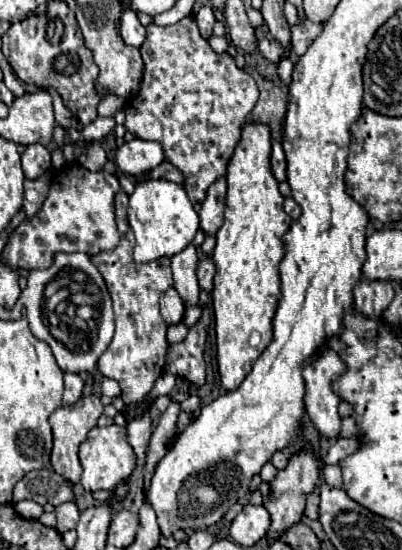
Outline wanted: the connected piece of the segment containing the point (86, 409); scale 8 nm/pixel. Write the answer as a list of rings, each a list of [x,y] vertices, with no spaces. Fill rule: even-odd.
[[[89,394],[79,398],[75,404],[71,404],[71,408],[57,408],[51,418],[51,430],[53,430],[53,452],[51,452],[51,466],[55,468],[57,474],[61,474],[65,480],[69,482],[79,482],[81,476],[81,462],[77,458],[79,452],[79,444],[83,444],[83,440],[87,440],[87,434],[91,428],[97,426],[97,418],[103,414],[103,404],[99,400],[97,394]]]

